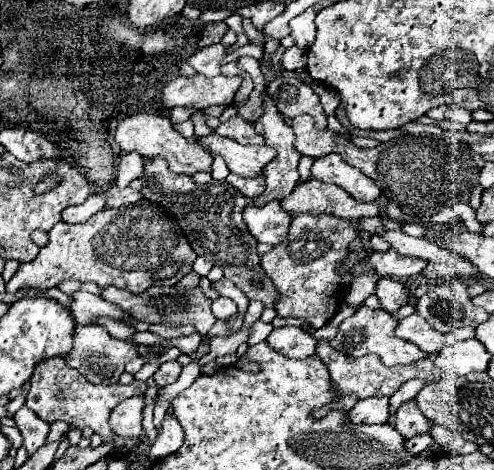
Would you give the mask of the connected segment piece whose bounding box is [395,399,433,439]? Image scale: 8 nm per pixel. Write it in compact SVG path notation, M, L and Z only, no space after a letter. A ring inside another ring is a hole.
M413 399L413 403L405 403L405 407L401 407L401 411L397 411L397 415L395 415L395 429L405 439L411 439L421 433L429 433L431 425L433 423L429 419L425 419L425 415L421 415L421 411L417 411L415 399Z

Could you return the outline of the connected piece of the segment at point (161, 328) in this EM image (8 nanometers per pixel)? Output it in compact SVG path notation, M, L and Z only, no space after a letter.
M149 325L149 333L159 335L159 337L163 337L163 339L177 339L177 337L197 333L197 330L192 325L179 327L167 327L167 325Z

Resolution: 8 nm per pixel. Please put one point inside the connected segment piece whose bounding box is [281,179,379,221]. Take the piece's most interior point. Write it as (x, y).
(314, 197)

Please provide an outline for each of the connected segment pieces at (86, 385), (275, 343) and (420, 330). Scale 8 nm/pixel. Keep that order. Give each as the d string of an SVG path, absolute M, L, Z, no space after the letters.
M51 357L35 365L35 371L31 377L31 391L27 395L25 405L33 409L35 415L39 415L47 423L65 421L69 425L77 425L79 429L91 427L95 433L103 437L103 441L111 441L111 439L115 441L115 453L123 453L125 449L131 451L137 445L137 441L121 439L119 435L113 433L107 423L109 415L121 401L125 401L127 397L143 394L146 388L146 383L142 381L133 381L129 385L117 385L117 383L115 385L93 385L85 377L81 377L77 371L67 367L63 357Z
M301 327L273 329L271 335L267 337L267 343L275 351L291 359L305 359L309 355L315 355L317 347L317 339L311 333L303 331Z
M415 313L415 315L411 315L411 317L407 317L399 323L397 337L415 343L425 353L439 353L445 345L465 341L465 339L473 339L475 337L475 327L457 327L449 333L437 333L429 327L429 323L425 319L421 319Z

